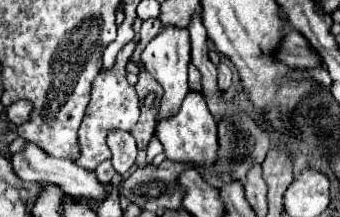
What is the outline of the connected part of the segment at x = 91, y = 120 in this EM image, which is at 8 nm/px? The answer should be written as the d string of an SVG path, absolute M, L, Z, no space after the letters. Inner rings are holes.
M127 43L119 55L117 55L117 63L113 67L111 73L105 73L105 75L97 75L95 81L93 81L93 89L91 89L91 101L87 105L87 111L85 111L85 119L81 123L81 157L77 159L77 165L85 167L85 169L95 169L101 161L109 159L111 157L111 151L105 143L105 137L111 129L123 129L123 131L131 131L139 119L139 99L137 99L137 93L135 89L127 83L125 79L125 65L131 57L135 49L135 43Z

